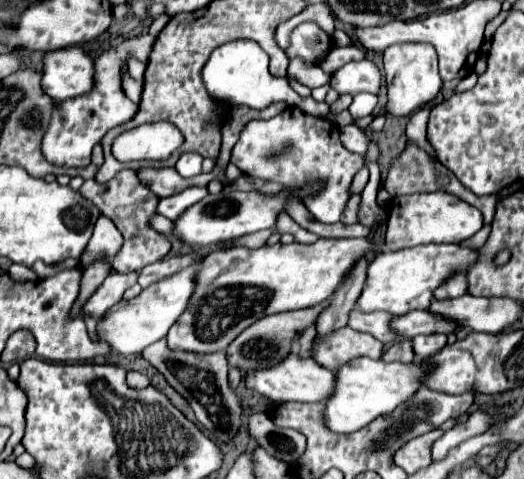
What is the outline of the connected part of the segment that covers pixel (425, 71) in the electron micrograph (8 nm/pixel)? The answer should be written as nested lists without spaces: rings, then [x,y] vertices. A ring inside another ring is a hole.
[[[424,42],[388,46],[384,50],[384,76],[386,76],[386,88],[388,88],[388,102],[386,102],[384,116],[392,116],[392,118],[412,116],[416,110],[430,104],[442,88],[436,50]]]

